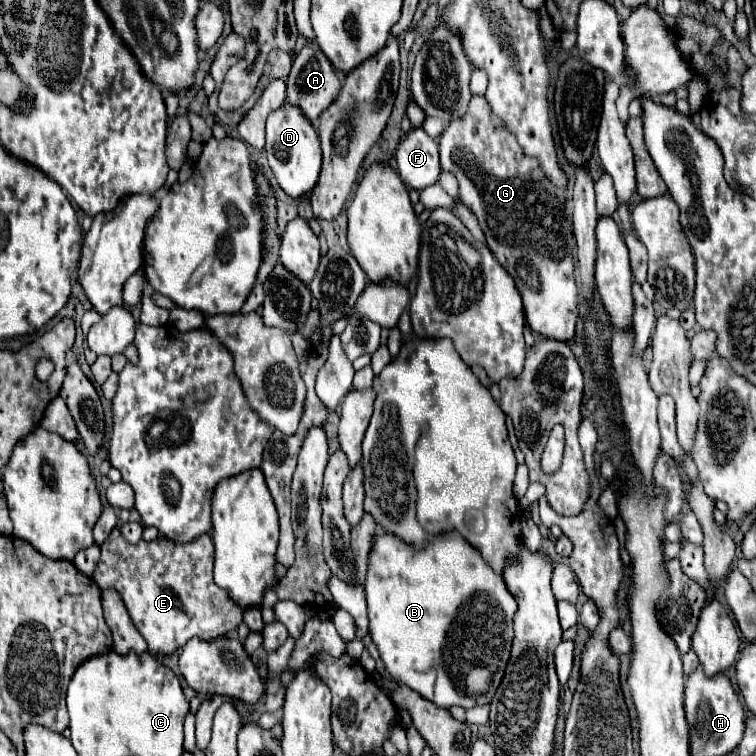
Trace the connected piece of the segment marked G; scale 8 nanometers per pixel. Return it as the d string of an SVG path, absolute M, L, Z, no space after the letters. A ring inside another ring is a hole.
M473 95L465 117L449 121L439 137L441 169L451 171L459 181L459 201L475 213L487 247L503 269L513 277L525 305L525 317L533 331L543 337L557 341L569 341L575 335L577 317L581 315L581 297L575 281L575 261L573 261L573 231L565 219L565 205L557 197L555 187L547 181L545 173L539 169L539 161L527 157L517 145L515 137L503 127L501 119L495 117L483 95Z

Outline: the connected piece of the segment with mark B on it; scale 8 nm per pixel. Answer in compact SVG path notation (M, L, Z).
M455 531L439 533L439 537L433 537L419 549L391 533L375 535L363 589L369 607L369 635L379 649L387 673L395 681L445 709L453 705L469 709L491 703L509 661L511 619L517 611L517 601L507 591L503 577L483 561L479 549L467 545Z

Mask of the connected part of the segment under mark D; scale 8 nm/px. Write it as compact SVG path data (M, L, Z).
M283 103L275 113L271 113L271 117L267 119L265 151L269 157L269 165L277 177L277 183L287 195L301 197L315 187L321 169L321 145L313 123L303 117L299 107Z

